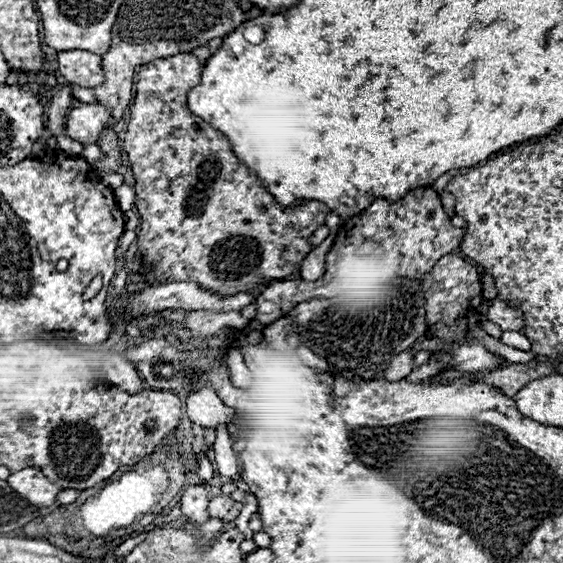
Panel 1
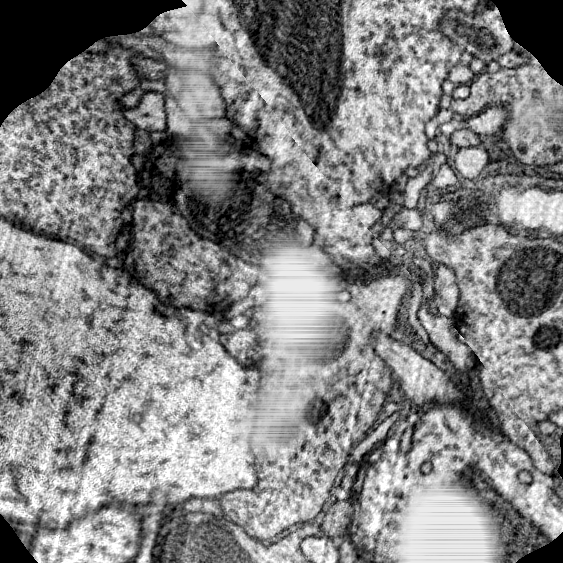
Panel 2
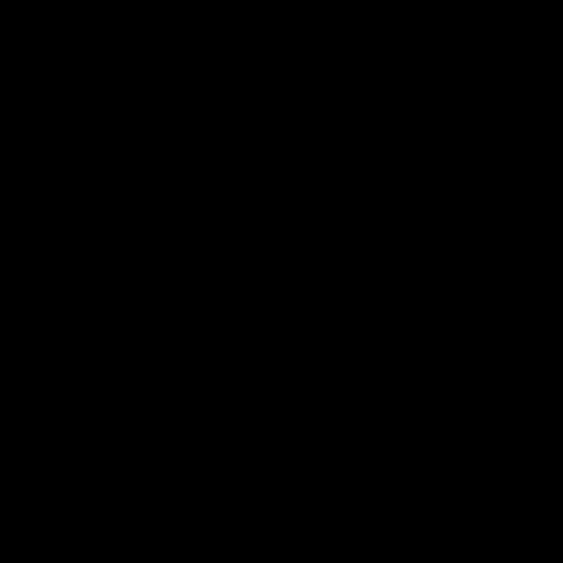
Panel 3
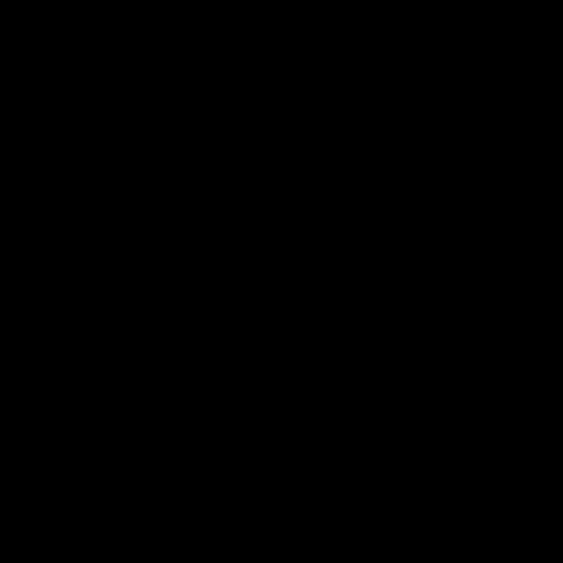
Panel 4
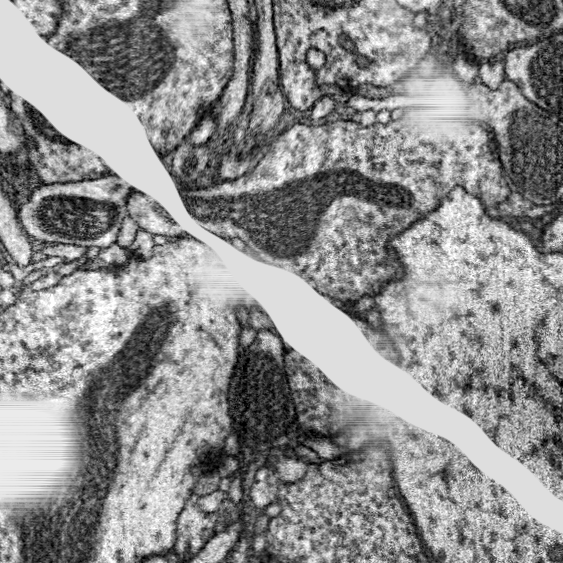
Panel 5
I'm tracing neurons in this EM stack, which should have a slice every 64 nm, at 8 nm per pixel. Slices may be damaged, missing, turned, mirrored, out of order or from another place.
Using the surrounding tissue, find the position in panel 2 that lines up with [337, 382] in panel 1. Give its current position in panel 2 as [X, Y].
[310, 197]

